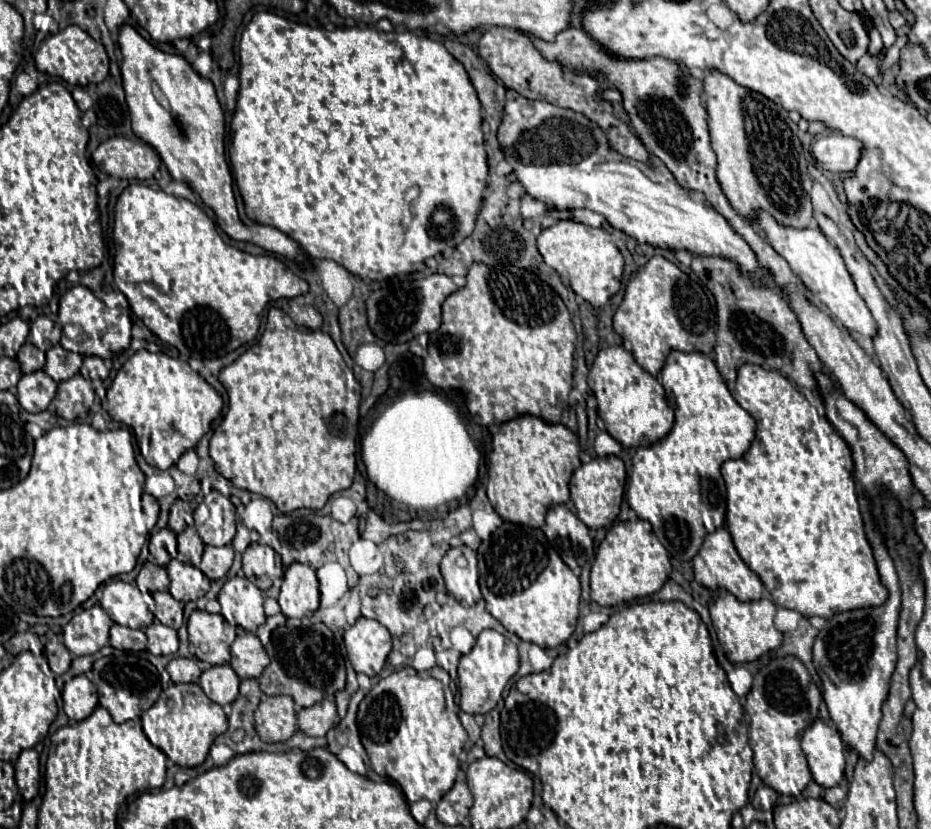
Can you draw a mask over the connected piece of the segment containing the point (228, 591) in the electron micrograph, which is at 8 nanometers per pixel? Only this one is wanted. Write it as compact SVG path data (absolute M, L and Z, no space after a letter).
M246 577L228 579L218 593L218 601L222 605L222 615L232 617L236 625L250 633L256 633L266 621L262 591Z

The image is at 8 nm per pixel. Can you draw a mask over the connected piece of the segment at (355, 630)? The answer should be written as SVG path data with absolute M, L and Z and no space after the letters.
M360 617L346 629L344 645L354 671L374 677L384 669L386 657L392 651L392 637L382 623Z

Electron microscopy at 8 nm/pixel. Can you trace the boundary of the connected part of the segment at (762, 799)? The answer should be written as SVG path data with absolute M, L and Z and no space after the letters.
M763 785L757 790L755 798L763 810L772 810L776 804L778 794L772 788Z

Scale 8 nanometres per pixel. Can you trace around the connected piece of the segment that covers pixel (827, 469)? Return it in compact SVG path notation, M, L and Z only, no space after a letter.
M750 363L742 365L738 369L734 399L756 421L756 439L752 441L750 449L740 459L728 459L722 465L722 475L726 481L726 529L730 531L732 539L736 539L736 549L738 549L738 555L742 557L742 561L760 577L762 585L766 587L772 601L776 601L776 605L786 607L786 609L794 609L804 617L818 615L818 617L830 619L842 611L852 611L852 609L860 609L860 607L880 607L886 601L888 591L880 583L874 553L872 553L872 547L866 539L864 521L862 521L862 513L860 513L860 505L858 505L858 493L856 493L856 485L852 479L854 461L852 461L852 453L850 453L850 447L846 445L846 441L836 433L836 429L830 425L830 421L826 417L820 417L820 413L798 391L798 387L794 383L786 381L778 371L768 371L768 369L762 369L760 365L750 365Z

